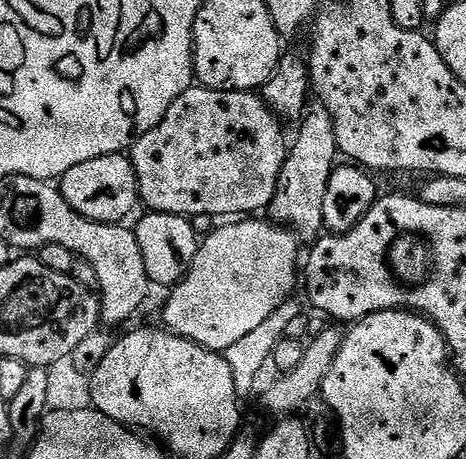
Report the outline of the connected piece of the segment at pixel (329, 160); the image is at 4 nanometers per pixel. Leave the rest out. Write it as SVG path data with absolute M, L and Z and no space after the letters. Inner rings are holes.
M318 102L313 103L299 121L296 141L291 141L288 157L278 178L278 190L272 199L270 216L275 223L291 228L297 237L315 241L324 228L322 205L326 202L326 186L338 164L336 122Z

